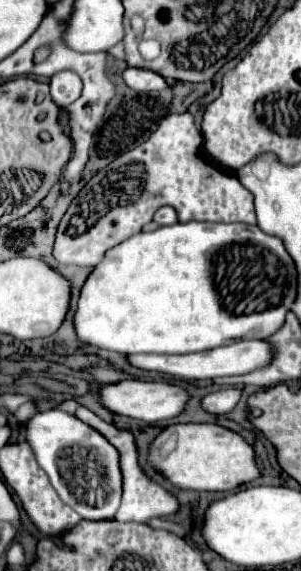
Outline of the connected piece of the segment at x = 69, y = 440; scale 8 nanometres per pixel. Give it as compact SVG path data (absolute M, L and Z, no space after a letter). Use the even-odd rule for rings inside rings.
M60 410L40 412L34 418L30 418L24 428L26 428L26 442L30 444L36 462L48 474L62 502L74 508L84 520L114 518L114 512L118 510L122 496L122 474L118 466L116 448L112 444L106 444L106 440L102 440L98 432L92 432L88 424L82 424L72 414ZM74 448L76 448L76 460L74 460Z

